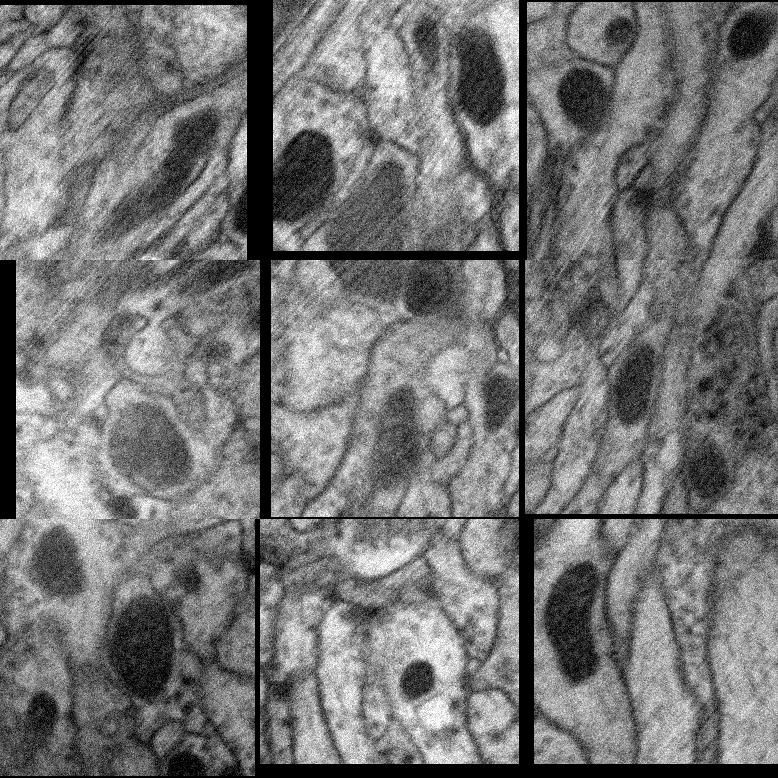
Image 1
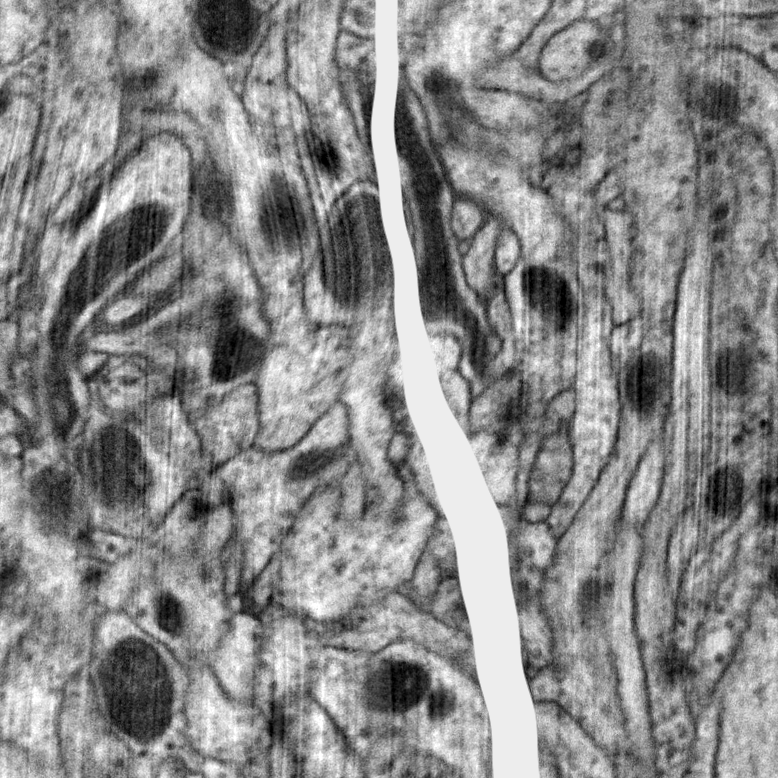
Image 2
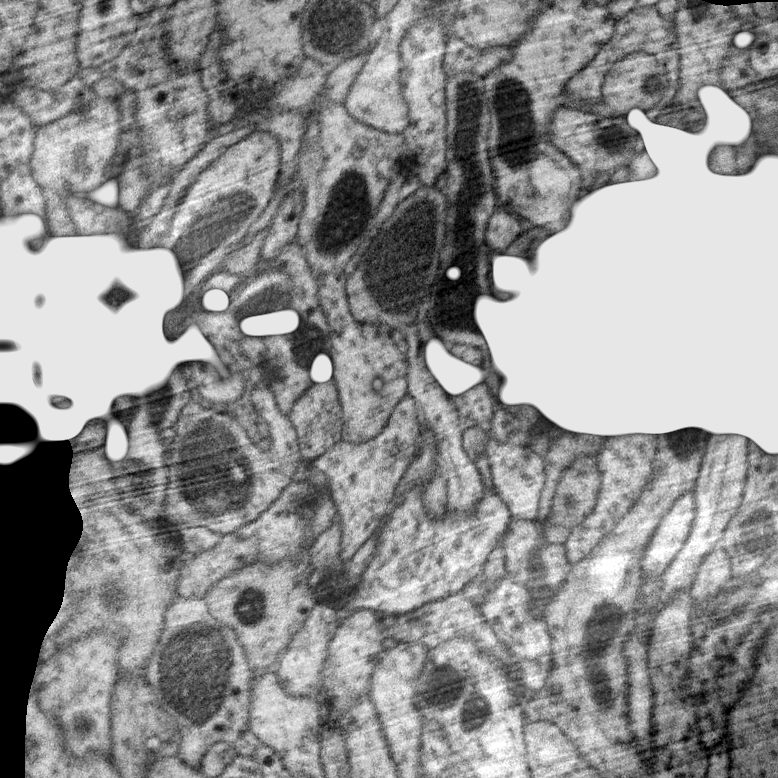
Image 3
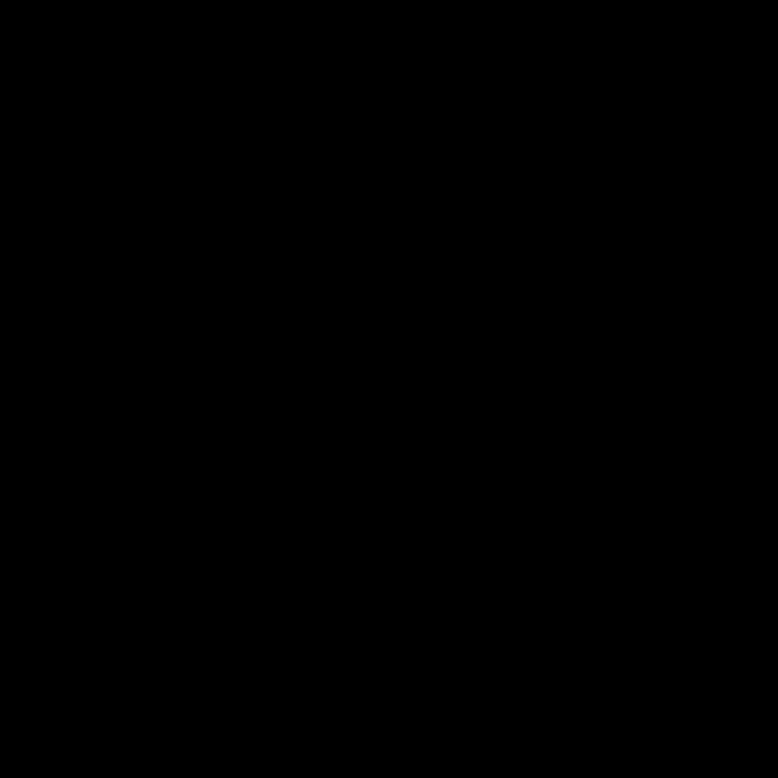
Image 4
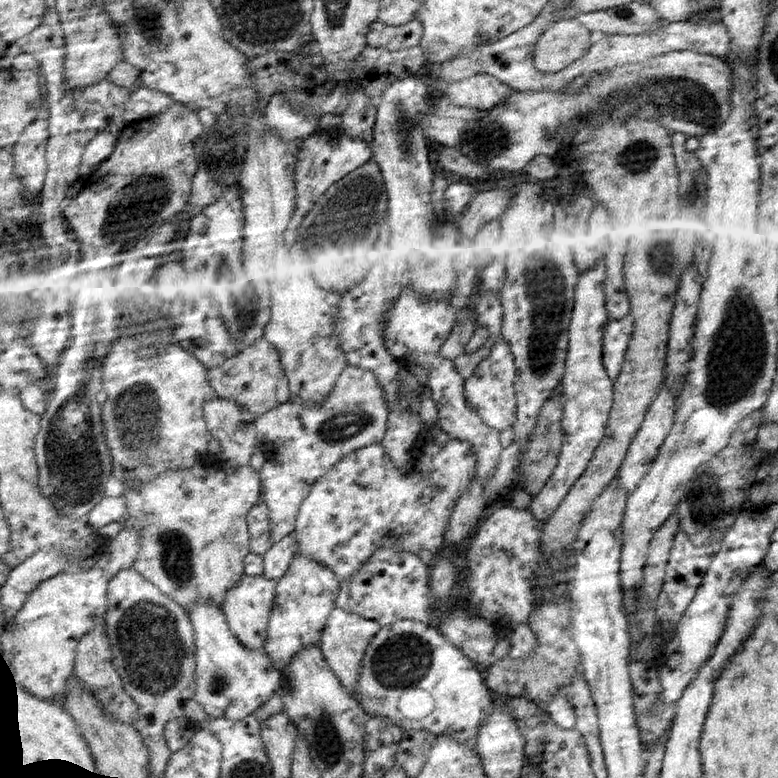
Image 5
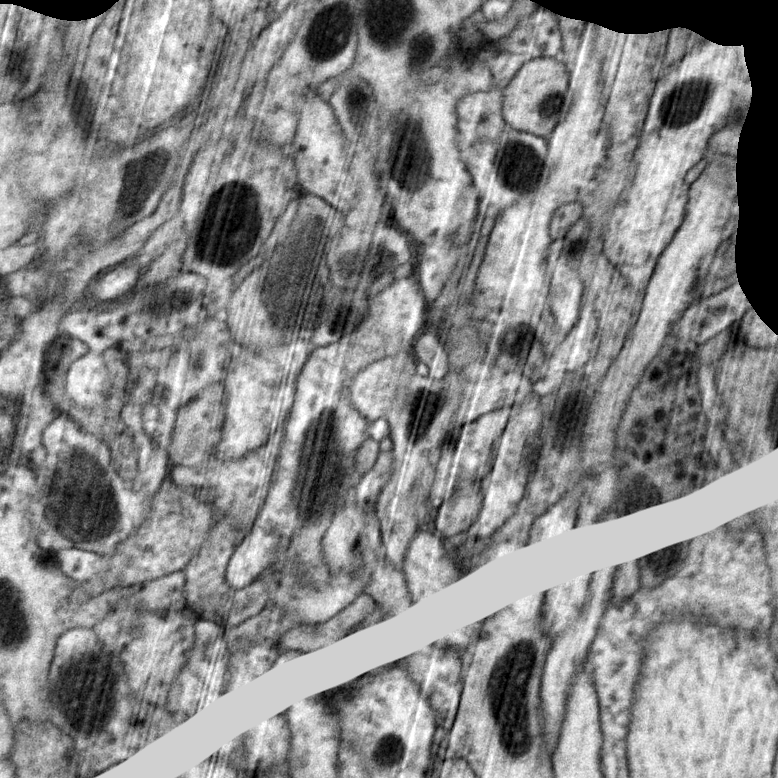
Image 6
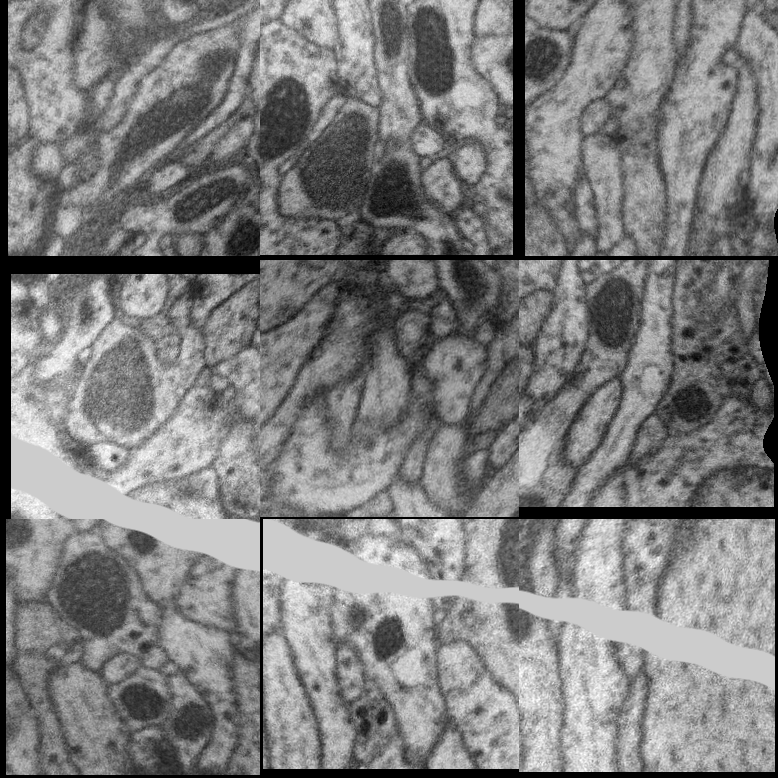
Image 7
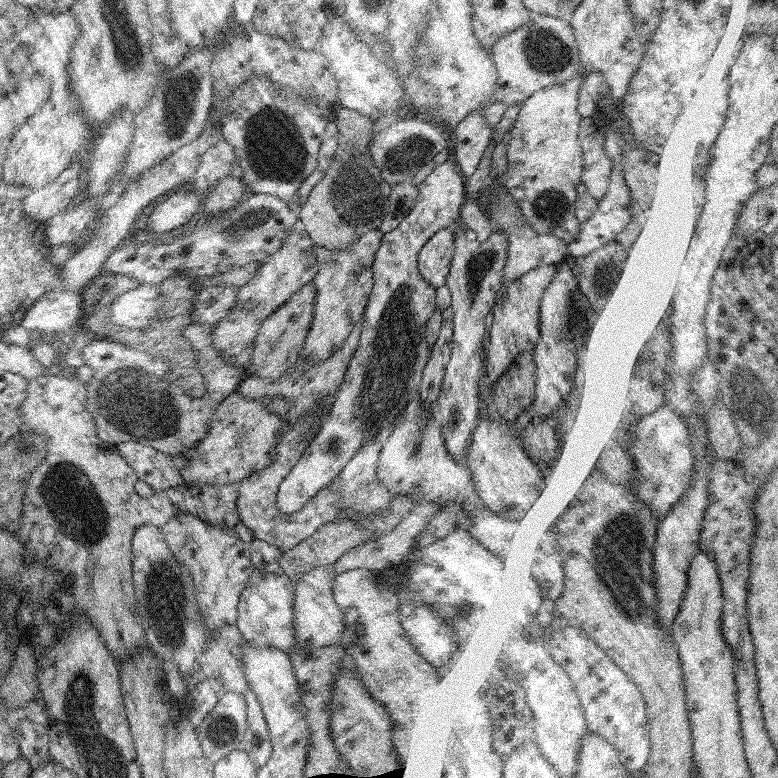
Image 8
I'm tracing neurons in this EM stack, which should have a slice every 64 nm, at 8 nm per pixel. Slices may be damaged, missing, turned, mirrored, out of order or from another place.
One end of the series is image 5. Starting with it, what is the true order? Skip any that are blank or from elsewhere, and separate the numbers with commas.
5, 2, 3, 7, 1, 6, 8

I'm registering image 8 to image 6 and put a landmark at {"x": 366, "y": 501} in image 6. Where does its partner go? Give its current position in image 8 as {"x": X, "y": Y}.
{"x": 430, "y": 388}

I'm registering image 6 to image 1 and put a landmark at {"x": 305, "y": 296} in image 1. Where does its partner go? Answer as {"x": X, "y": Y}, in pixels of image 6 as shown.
{"x": 240, "y": 336}

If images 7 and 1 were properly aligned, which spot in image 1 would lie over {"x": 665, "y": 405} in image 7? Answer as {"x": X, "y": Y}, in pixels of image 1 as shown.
{"x": 683, "y": 480}

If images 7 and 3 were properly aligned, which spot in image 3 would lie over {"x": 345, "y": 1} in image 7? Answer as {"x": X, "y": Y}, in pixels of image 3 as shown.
{"x": 418, "y": 79}

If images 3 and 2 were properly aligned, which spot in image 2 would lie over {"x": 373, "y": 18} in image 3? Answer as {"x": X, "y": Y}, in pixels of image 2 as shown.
{"x": 259, "y": 11}

